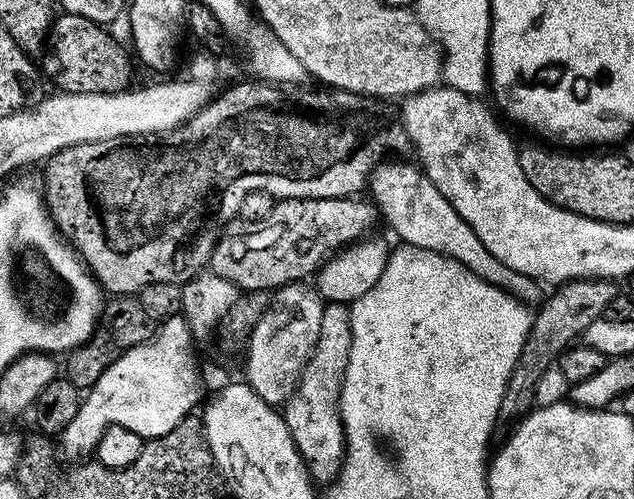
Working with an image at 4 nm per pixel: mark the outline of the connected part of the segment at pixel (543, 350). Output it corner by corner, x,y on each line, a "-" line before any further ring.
579,278
573,282
557,285
548,299
543,299
544,307
535,311
532,327
526,336
526,344
522,344
522,352
516,361
514,372
510,372
510,380
506,384
506,392
500,405
501,423
515,423
533,409
536,401
538,380
546,368
557,365
558,359
574,340
579,339
594,324
594,320
607,315
618,286
610,278

